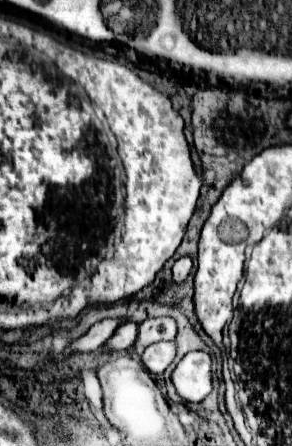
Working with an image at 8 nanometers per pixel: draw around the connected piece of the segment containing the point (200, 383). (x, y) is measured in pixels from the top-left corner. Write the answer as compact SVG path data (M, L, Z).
M206 351L186 353L172 371L176 393L188 403L200 403L212 391L212 359Z

